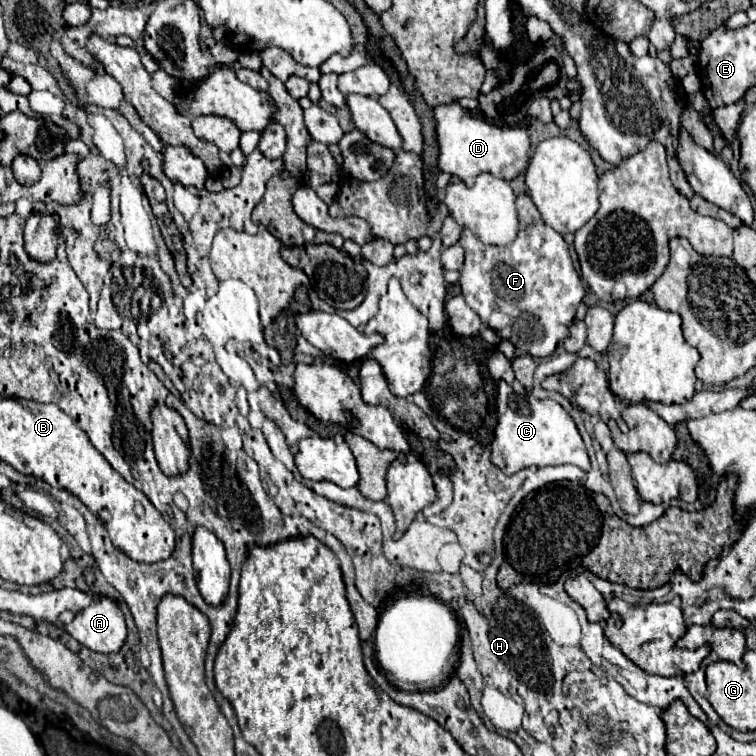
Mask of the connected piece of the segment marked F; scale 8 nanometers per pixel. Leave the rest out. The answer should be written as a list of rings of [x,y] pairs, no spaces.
[[[528,194],[516,198],[520,216],[518,238],[508,246],[482,244],[468,228],[464,228],[458,244],[466,250],[466,260],[460,270],[460,288],[466,304],[480,316],[484,324],[494,312],[508,316],[508,324],[496,334],[514,344],[516,350],[534,358],[546,358],[556,350],[556,344],[568,336],[568,326],[574,320],[576,308],[586,290],[572,264],[566,240],[552,230],[532,204]]]

